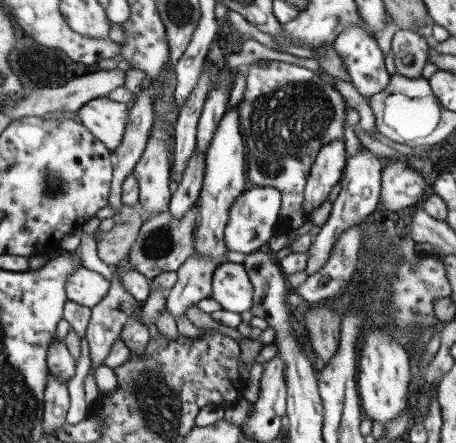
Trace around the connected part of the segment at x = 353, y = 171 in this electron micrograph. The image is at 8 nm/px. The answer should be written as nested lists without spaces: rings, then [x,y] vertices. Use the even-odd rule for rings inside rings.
[[[361,146],[359,152],[345,158],[345,166],[341,175],[340,191],[331,203],[331,209],[326,222],[320,227],[320,232],[313,238],[307,251],[307,264],[304,271],[312,275],[319,270],[324,263],[332,247],[332,244],[340,237],[342,231],[350,229],[352,225],[360,222],[376,209],[380,191],[380,170],[382,160],[376,158],[367,148]]]

